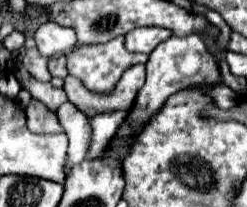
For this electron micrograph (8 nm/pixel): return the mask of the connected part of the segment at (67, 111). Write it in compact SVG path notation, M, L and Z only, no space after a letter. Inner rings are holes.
M65 102L56 111L61 119L61 125L69 137L69 151L67 151L67 163L65 171L69 173L71 165L79 165L85 159L87 147L89 147L89 121L87 117L72 103Z

